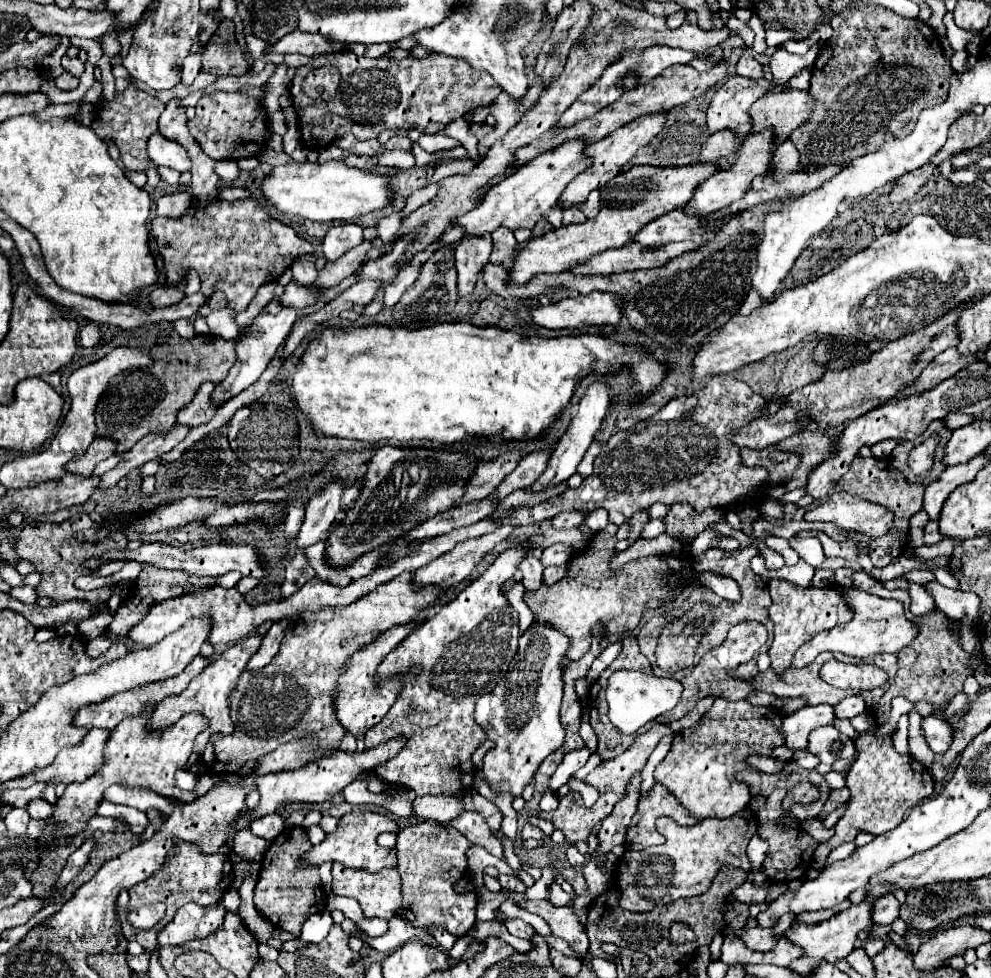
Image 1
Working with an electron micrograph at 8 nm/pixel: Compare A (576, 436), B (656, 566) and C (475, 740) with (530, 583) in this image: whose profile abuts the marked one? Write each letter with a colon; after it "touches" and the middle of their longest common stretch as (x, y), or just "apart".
A: apart
B: touches (534, 590)
C: touches (523, 558)

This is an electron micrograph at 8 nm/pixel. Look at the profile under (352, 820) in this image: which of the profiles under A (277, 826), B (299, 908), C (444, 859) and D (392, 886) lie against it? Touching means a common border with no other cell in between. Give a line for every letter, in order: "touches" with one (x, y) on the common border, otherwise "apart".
A: apart
B: touches (302, 857)
C: touches (396, 857)
D: touches (362, 869)

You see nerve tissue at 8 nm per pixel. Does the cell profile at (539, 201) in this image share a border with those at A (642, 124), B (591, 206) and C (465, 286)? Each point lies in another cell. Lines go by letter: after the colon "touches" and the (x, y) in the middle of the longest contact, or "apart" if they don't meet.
A: touches (577, 174)
B: apart
C: touches (476, 236)

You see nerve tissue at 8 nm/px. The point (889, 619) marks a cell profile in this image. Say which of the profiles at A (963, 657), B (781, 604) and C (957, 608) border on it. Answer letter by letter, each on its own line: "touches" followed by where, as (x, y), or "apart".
A: touches (913, 638)
B: touches (829, 628)
C: apart

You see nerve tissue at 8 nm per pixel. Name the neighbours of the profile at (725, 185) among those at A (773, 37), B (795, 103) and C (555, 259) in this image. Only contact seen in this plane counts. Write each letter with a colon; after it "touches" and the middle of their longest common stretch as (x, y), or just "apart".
A: apart
B: touches (772, 136)
C: touches (696, 188)

